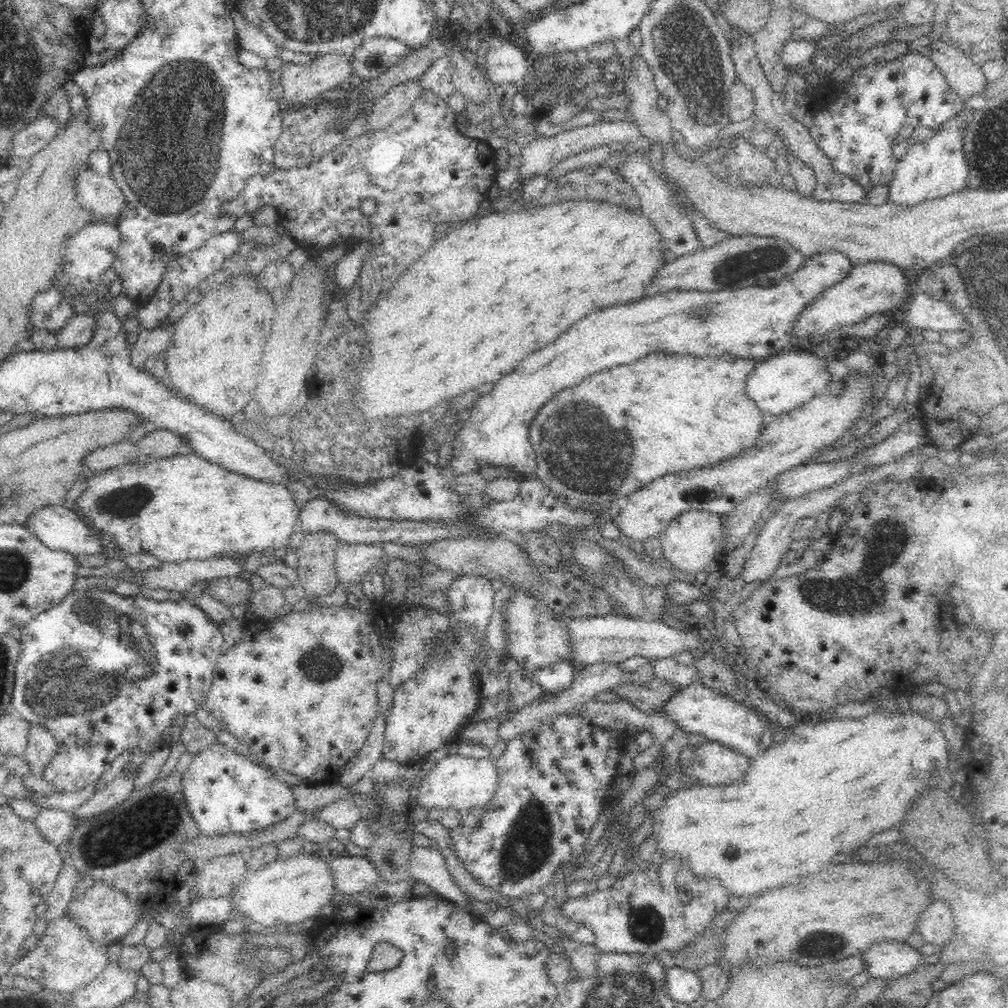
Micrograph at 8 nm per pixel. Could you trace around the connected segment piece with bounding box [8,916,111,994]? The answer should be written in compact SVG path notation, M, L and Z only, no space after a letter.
M66 918L49 919L48 928L37 942L36 948L23 953L11 966L8 973L12 978L16 976L30 977L37 980L43 989L58 994L70 994L88 986L94 978L108 968L108 947L90 941L90 935L74 921Z

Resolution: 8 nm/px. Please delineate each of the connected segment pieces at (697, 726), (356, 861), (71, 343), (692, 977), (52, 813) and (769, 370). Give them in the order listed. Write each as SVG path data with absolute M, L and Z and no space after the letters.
M690 684L683 688L678 694L670 697L664 705L664 712L661 713L670 717L673 722L683 731L690 733L698 733L705 737L705 740L716 741L722 743L735 751L746 754L748 758L756 758L760 752L760 738L766 730L765 722L758 717L752 710L745 708L744 703L734 701L730 696L718 693L716 690L710 689L703 684Z
M337 852L325 855L331 868L335 889L339 894L362 892L381 880L375 866L366 857L346 854L338 857Z
M94 313L74 314L70 320L55 333L58 348L74 348L90 342L96 330Z
M682 965L668 968L664 974L666 994L676 1003L694 1002L702 992L702 981L697 972L685 969Z
M42 807L32 821L52 844L59 845L68 841L73 832L73 813L61 809Z
M789 349L767 359L758 360L758 364L748 375L745 389L746 394L756 402L760 410L779 415L802 406L816 396L825 394L830 381L826 358L816 358L810 352L796 352Z

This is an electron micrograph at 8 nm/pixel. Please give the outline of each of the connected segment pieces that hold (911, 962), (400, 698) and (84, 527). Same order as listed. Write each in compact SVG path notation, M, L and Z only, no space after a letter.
M878 942L864 952L866 972L872 978L894 979L910 974L922 966L922 957L916 949L904 942Z
M463 575L454 580L450 587L445 589L448 604L450 604L450 614L447 615L451 622L451 630L455 634L455 641L448 639L445 645L438 649L439 654L434 655L433 659L426 659L420 670L416 671L408 680L399 684L394 691L392 709L386 714L385 726L385 745L383 748L383 757L386 760L396 761L400 764L413 764L421 762L428 764L430 762L430 753L444 746L446 743L457 742L461 726L473 716L478 709L479 696L474 689L474 676L478 662L483 660L485 650L482 650L482 644L487 642L486 632L490 615L492 614L494 596L496 594L492 589L489 579L477 575Z
M50 505L30 514L24 524L52 550L74 555L100 554L100 534L71 505Z

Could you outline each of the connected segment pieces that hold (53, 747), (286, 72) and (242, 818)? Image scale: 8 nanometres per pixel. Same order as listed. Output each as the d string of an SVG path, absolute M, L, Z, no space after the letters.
M30 724L29 743L25 750L32 776L42 777L46 764L56 756L58 745L52 733L40 724Z
M332 53L321 57L316 56L310 64L294 64L287 62L277 64L281 68L280 85L284 89L282 99L282 109L295 110L301 106L307 106L309 103L320 100L323 93L338 87L345 87L354 84L354 72L351 63L353 54Z
M219 742L195 754L182 775L181 791L188 810L200 832L208 837L232 831L260 831L295 811L295 798L290 785L276 779L270 768L262 768Z

